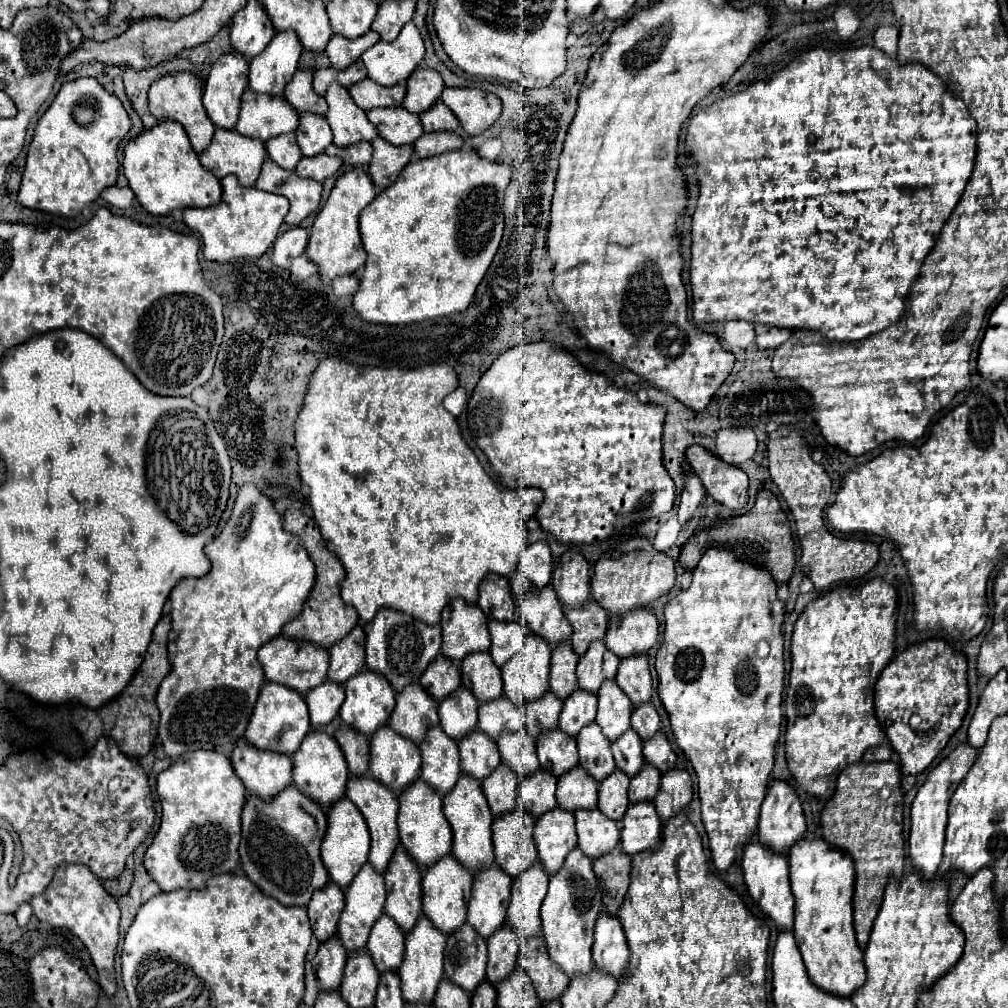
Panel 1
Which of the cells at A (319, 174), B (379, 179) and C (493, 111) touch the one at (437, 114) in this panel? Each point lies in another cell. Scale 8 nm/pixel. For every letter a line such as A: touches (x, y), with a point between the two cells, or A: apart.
A: apart
B: apart
C: touches (450, 111)

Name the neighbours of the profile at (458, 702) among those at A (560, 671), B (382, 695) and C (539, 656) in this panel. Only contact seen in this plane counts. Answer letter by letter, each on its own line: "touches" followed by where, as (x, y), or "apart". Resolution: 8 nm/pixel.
A: apart
B: apart
C: apart

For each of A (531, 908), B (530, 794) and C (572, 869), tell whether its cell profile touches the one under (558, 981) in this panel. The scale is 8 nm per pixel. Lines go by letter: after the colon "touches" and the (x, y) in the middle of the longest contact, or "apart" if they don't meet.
A: touches (531, 937)
B: apart
C: touches (551, 959)

